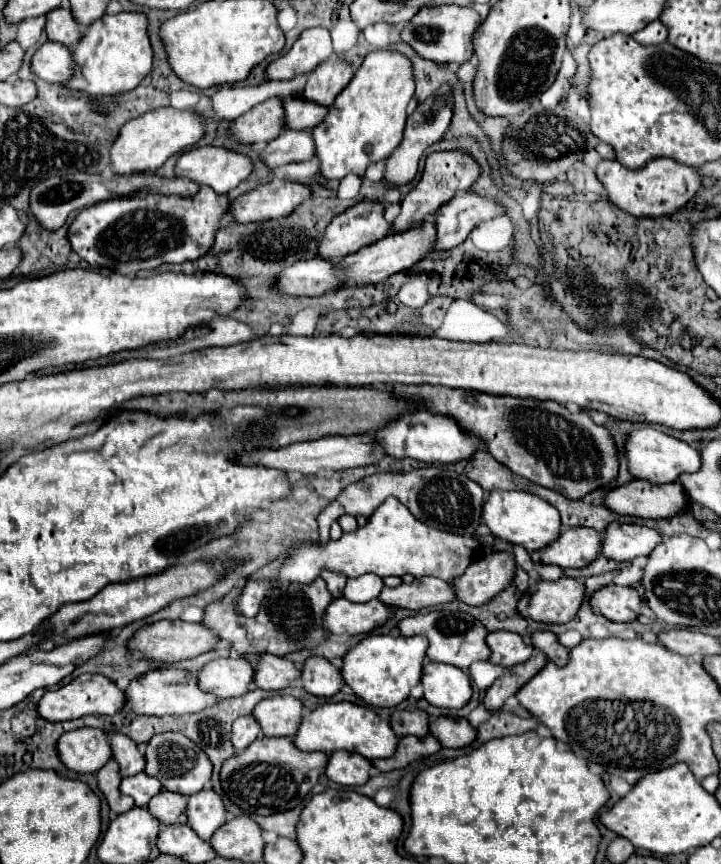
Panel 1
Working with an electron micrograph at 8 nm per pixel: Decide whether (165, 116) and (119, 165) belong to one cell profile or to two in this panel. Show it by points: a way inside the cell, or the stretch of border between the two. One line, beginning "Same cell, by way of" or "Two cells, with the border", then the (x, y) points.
Same cell, by way of (138, 155)

